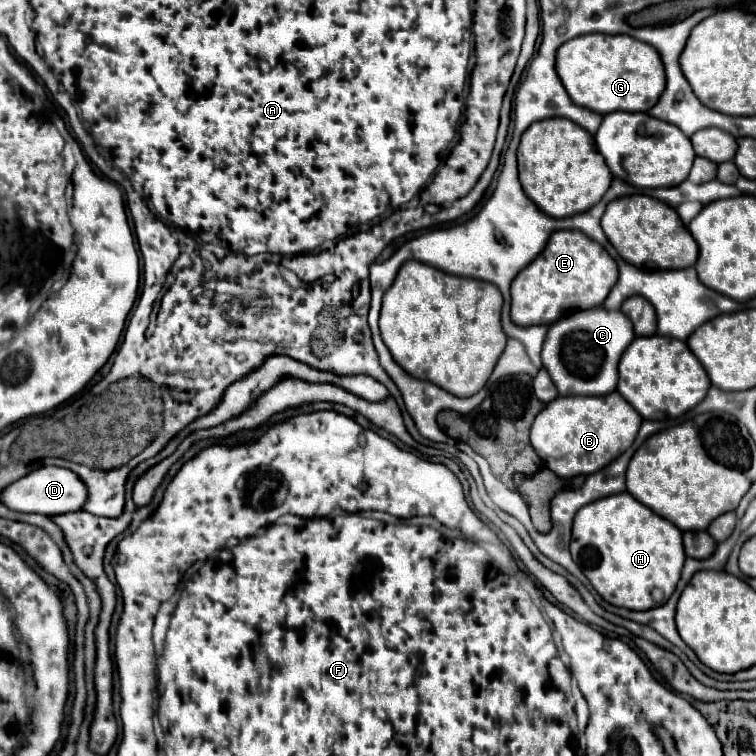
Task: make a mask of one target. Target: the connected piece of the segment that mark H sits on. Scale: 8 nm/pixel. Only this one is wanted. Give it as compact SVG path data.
M627 492L595 500L575 514L571 556L581 566L583 574L589 578L589 582L601 594L603 600L629 610L651 610L663 606L663 602L667 602L673 594L685 562L681 530L665 518L653 514L647 506L631 498Z

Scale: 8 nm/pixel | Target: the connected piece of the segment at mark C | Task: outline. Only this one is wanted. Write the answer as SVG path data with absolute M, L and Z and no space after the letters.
M603 306L573 312L549 326L543 342L543 368L551 374L559 396L603 396L615 390L617 364L623 350L635 338L631 320L619 310L605 310Z

